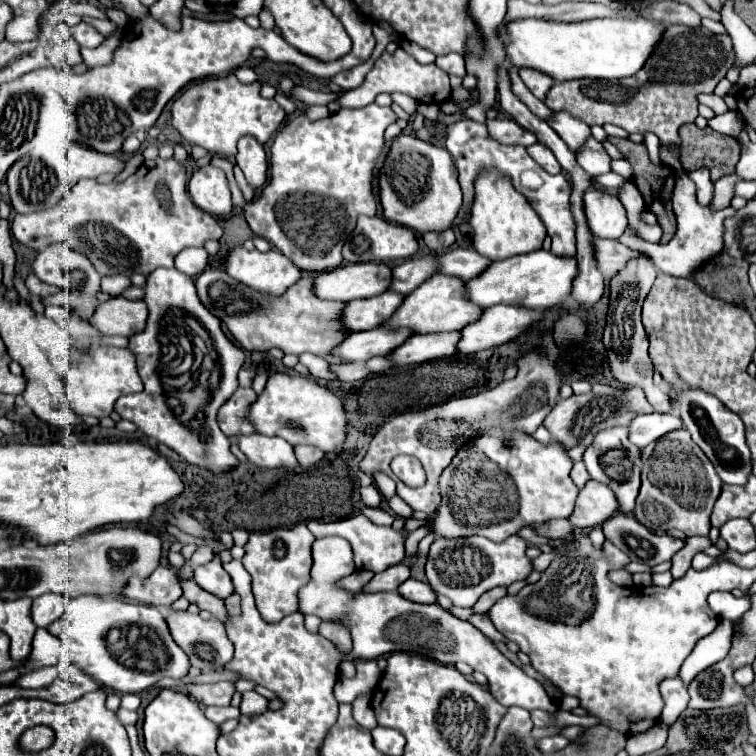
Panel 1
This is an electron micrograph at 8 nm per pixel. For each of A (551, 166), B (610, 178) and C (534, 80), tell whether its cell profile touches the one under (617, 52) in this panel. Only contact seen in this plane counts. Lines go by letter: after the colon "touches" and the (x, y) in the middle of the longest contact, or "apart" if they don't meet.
A: apart
B: apart
C: touches (539, 71)

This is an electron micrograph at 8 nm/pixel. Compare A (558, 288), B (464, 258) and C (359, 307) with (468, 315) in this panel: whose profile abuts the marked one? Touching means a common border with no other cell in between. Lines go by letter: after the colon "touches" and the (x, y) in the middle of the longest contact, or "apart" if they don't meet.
A: touches (471, 299)
B: touches (452, 275)
C: touches (394, 311)

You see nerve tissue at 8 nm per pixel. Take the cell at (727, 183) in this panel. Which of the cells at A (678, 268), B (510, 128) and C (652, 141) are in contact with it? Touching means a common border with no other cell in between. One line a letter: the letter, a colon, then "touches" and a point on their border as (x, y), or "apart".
A: touches (717, 208)
B: apart
C: apart

